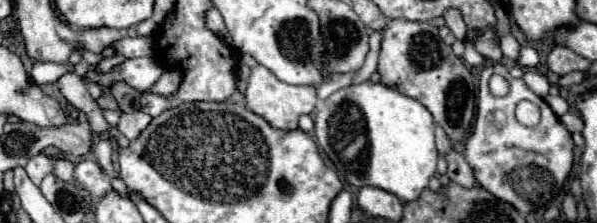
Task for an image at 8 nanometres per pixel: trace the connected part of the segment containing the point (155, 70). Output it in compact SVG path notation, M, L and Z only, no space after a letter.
M139 57L139 59L125 59L121 65L113 67L107 73L101 71L99 67L89 69L85 73L85 79L91 83L97 83L103 91L111 89L115 83L121 81L121 83L127 83L133 89L145 93L159 81L163 71L165 69L159 65L159 61L155 57Z

